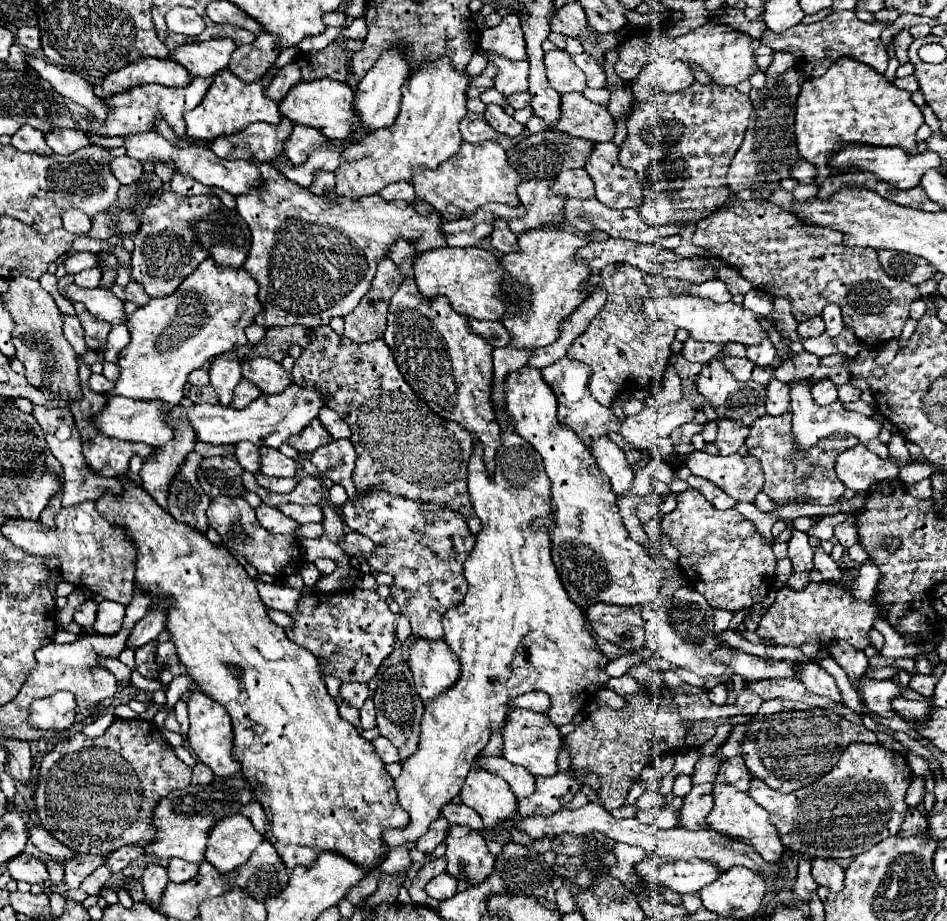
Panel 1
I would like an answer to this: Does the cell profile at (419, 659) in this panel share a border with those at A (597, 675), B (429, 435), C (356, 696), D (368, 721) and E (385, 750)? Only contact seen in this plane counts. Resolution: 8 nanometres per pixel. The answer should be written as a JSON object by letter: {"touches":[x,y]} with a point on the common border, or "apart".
{"A":{"touches":[459,671]},"B":"apart","C":"apart","D":"apart","E":"apart"}

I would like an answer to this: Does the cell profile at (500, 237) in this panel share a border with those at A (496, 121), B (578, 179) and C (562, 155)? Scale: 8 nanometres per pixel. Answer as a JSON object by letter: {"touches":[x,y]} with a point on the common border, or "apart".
{"A":"apart","B":"apart","C":"apart"}

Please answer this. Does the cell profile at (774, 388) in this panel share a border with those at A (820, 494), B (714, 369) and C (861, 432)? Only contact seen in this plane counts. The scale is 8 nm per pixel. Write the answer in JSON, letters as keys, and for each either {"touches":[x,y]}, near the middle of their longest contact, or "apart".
{"A":{"touches":[777,415]},"B":{"touches":[766,399]},"C":{"touches":[789,397]}}

